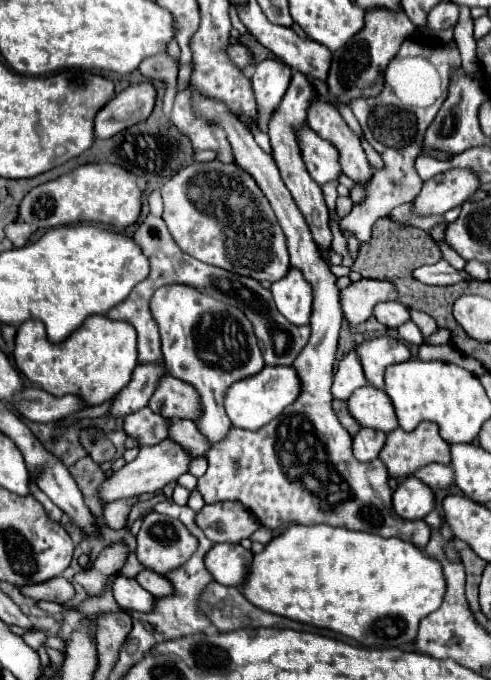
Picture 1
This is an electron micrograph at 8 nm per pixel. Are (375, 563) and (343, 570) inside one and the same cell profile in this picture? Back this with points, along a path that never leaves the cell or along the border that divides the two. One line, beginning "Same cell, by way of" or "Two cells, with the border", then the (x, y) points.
Same cell, by way of (360, 568)

